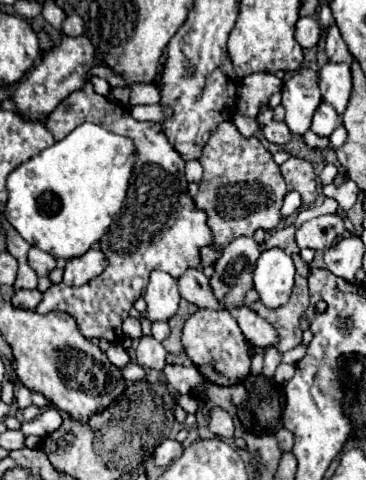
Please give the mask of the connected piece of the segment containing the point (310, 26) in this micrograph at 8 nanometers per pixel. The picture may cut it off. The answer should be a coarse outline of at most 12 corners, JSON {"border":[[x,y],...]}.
{"border":[[314,16],[300,18],[296,42],[314,48],[320,40],[320,24]]}

